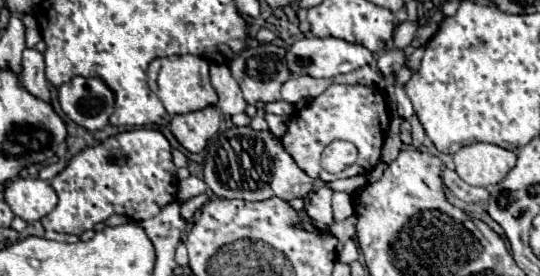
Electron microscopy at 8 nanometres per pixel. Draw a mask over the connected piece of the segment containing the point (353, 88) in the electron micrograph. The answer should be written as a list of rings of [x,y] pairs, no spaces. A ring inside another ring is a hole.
[[[330,85],[322,95],[318,95],[312,103],[308,103],[308,107],[302,107],[292,115],[288,123],[288,131],[282,135],[282,143],[302,171],[312,175],[314,179],[334,181],[342,177],[368,173],[378,165],[384,145],[384,133],[388,125],[390,125],[390,111],[386,107],[384,95],[378,89],[364,85]],[[336,139],[356,143],[358,159],[350,169],[332,175],[328,171],[322,171],[320,153],[328,143]]]

